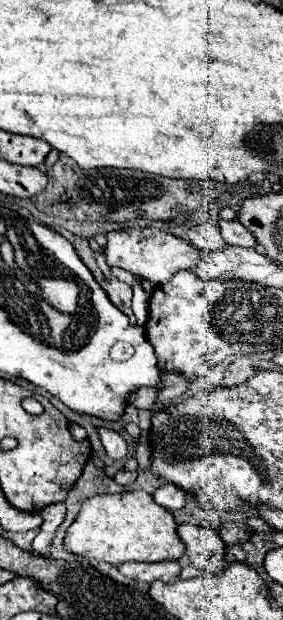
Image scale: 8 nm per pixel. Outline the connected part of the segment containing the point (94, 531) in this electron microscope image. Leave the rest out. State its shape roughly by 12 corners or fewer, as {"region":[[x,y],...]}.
{"region":[[145,491],[89,497],[65,549],[113,565],[179,561]]}

